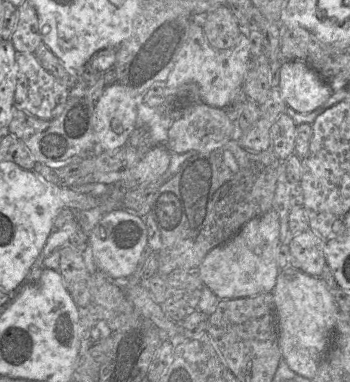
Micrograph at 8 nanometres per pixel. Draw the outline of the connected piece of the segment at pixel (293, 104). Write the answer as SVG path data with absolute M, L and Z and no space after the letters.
M283 60L279 89L287 106L299 113L315 111L334 93L317 72L302 61Z

